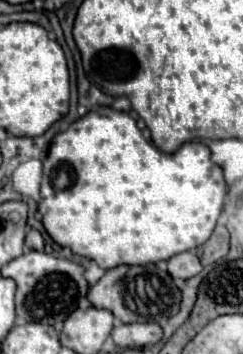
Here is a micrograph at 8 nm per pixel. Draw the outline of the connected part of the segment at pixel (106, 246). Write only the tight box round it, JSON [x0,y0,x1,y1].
[39,107,227,269]

